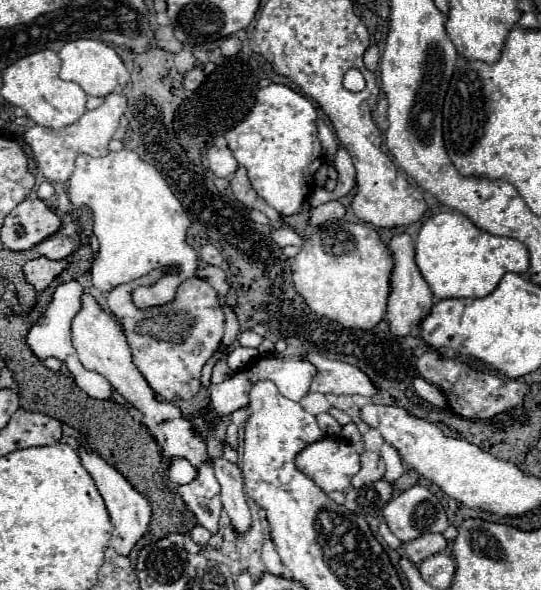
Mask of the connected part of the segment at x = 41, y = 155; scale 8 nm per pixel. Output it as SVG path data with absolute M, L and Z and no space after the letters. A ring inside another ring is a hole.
M113 92L109 96L105 96L103 106L85 112L75 124L65 126L61 130L53 130L53 128L43 128L43 126L29 126L23 132L23 142L31 146L33 156L37 160L39 170L43 172L43 176L51 182L67 182L73 174L75 168L75 160L81 154L89 154L89 156L107 156L109 154L109 142L113 138L113 134L119 128L119 120L125 112L127 106L127 98L121 92Z

